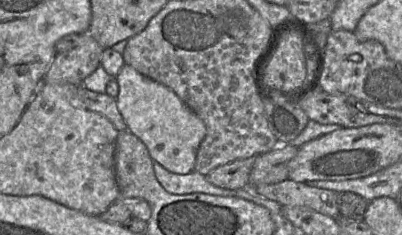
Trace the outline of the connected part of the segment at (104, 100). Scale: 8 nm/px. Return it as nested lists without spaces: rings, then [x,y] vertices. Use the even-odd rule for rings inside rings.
[[[80,85],[74,96],[72,96],[72,105],[103,115],[118,132],[127,130],[127,125],[117,108],[115,98],[106,93],[93,92]]]

